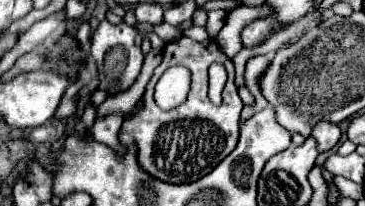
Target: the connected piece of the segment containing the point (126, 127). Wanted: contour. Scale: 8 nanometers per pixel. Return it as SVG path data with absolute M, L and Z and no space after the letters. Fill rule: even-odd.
M180 37L168 43L162 53L162 63L156 67L150 83L146 85L144 103L146 103L144 109L128 117L122 123L120 131L134 139L138 149L136 153L138 165L142 165L142 169L158 181L178 183L178 185L198 181L200 177L208 175L226 155L230 155L238 143L238 123L240 123L242 101L234 85L234 65L224 53L220 53L220 47L212 39L198 43L188 37ZM212 63L222 63L228 71L228 83L222 91L220 105L214 105L208 99L208 67ZM172 65L188 67L192 73L192 85L190 85L188 99L182 105L170 111L162 111L154 101L154 85L160 79L160 75Z

